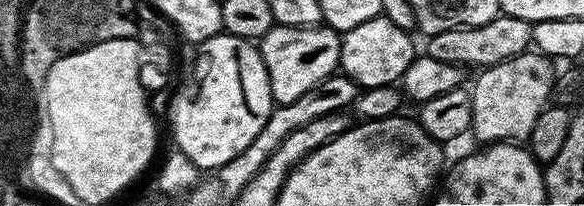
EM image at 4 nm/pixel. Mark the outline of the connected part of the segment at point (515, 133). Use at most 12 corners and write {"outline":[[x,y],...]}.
{"outline":[[526,52],[480,71],[472,137],[528,139],[554,63]]}

